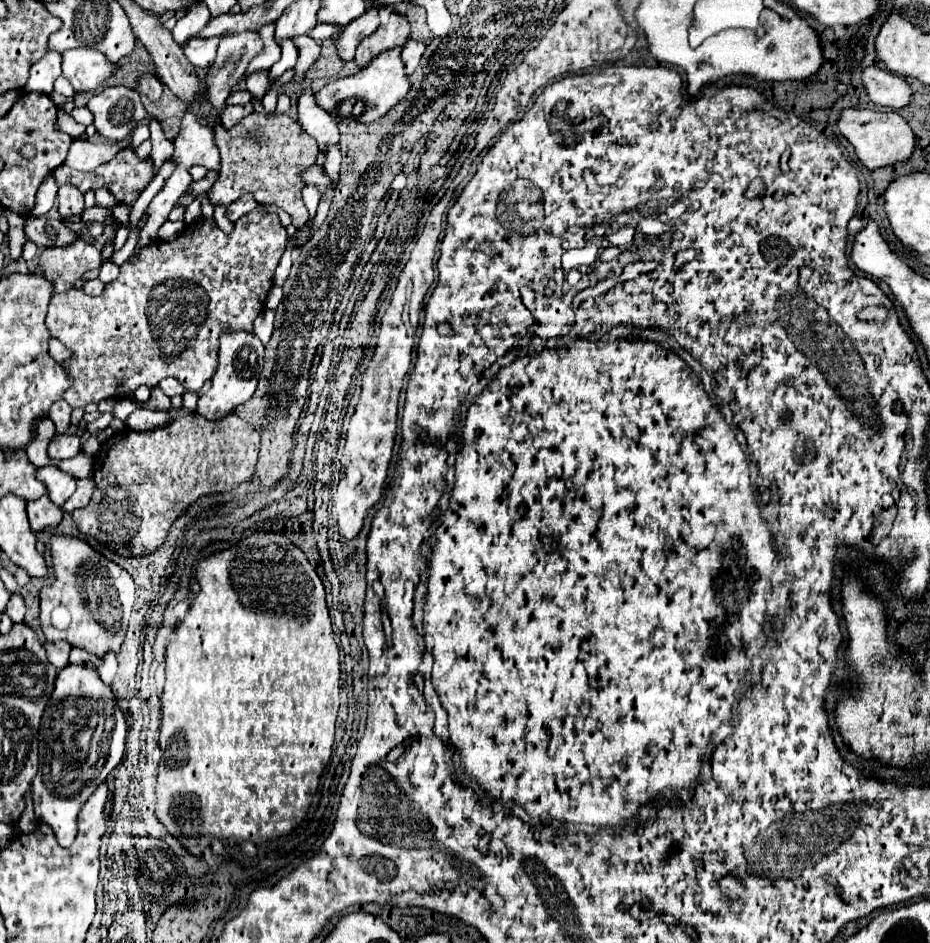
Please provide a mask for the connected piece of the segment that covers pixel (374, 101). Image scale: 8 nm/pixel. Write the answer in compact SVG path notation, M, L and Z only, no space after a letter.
M402 47L384 51L364 71L358 71L356 75L350 75L346 79L338 79L334 83L328 83L316 95L316 103L322 109L326 109L328 113L334 113L334 119L338 123L342 123L342 121L344 123L352 123L352 121L372 123L374 115L386 115L390 111L390 107L400 103L412 87L408 83L406 73L404 73L404 63L400 59L400 53L402 53Z

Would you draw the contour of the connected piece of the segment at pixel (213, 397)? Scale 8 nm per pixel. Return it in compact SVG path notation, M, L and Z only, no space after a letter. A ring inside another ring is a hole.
M236 331L236 333L224 333L220 337L220 349L218 349L218 369L212 377L212 387L208 393L204 393L198 399L196 413L210 421L220 421L224 415L232 413L238 405L246 403L258 385L258 377L262 371L262 357L264 357L264 345L254 333Z

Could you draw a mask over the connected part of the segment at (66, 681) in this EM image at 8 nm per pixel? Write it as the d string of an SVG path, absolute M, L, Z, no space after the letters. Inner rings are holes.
M68 665L58 673L56 689L50 695L40 725L40 767L38 775L32 781L32 801L36 819L52 827L56 841L60 841L60 847L72 845L76 837L76 817L80 813L80 807L84 807L92 791L96 791L96 787L106 781L108 773L122 761L126 733L126 717L118 711L114 693L102 683L94 669ZM96 711L102 723L98 729ZM108 727L114 727L114 731L106 731L104 739L102 729ZM114 739L122 739L122 743L118 743L118 751L114 751Z

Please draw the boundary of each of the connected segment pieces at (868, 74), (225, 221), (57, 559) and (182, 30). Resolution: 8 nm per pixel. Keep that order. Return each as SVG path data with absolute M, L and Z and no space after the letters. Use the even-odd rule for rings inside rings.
M868 67L862 73L862 81L868 97L880 107L892 107L894 111L898 111L912 101L910 85L894 73L882 71L878 67Z
M217 206L214 208L215 223L226 233L231 233L234 229L234 222L231 222L226 215L226 207Z
M54 535L50 551L56 579L52 587L42 589L40 593L40 623L46 639L64 639L96 657L118 653L136 599L134 579L80 539Z
M202 1L190 5L186 15L182 19L178 19L176 27L172 29L174 41L182 45L186 39L196 35L196 31L200 31L208 21L210 21L210 11L208 11L208 7Z

